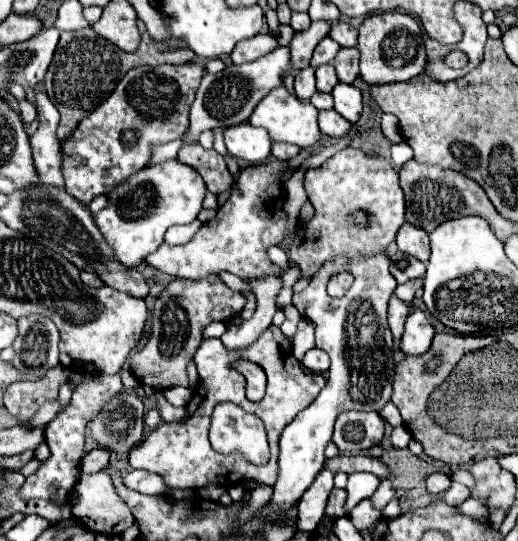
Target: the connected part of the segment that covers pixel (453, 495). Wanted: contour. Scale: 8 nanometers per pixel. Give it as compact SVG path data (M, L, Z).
M453 482L449 490L445 490L445 494L439 498L441 502L449 504L449 506L459 506L463 500L469 498L469 488L459 484L459 482Z

